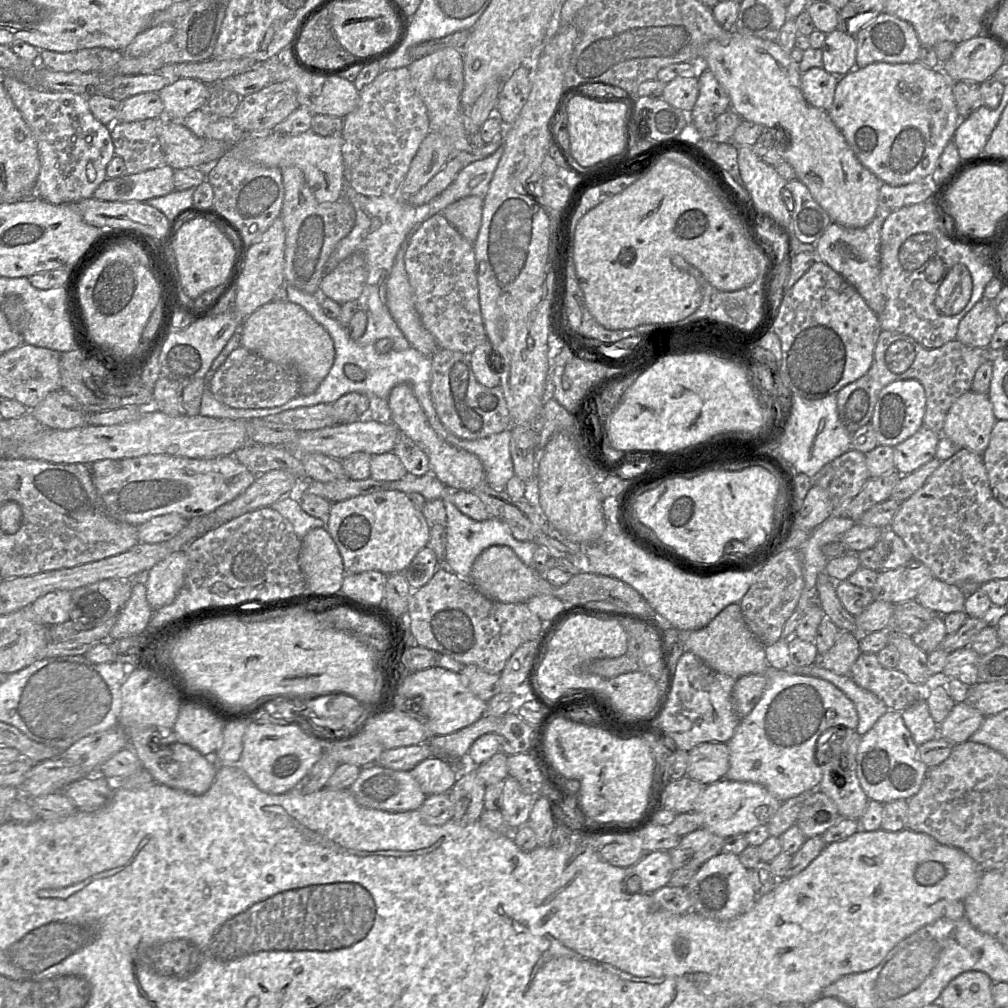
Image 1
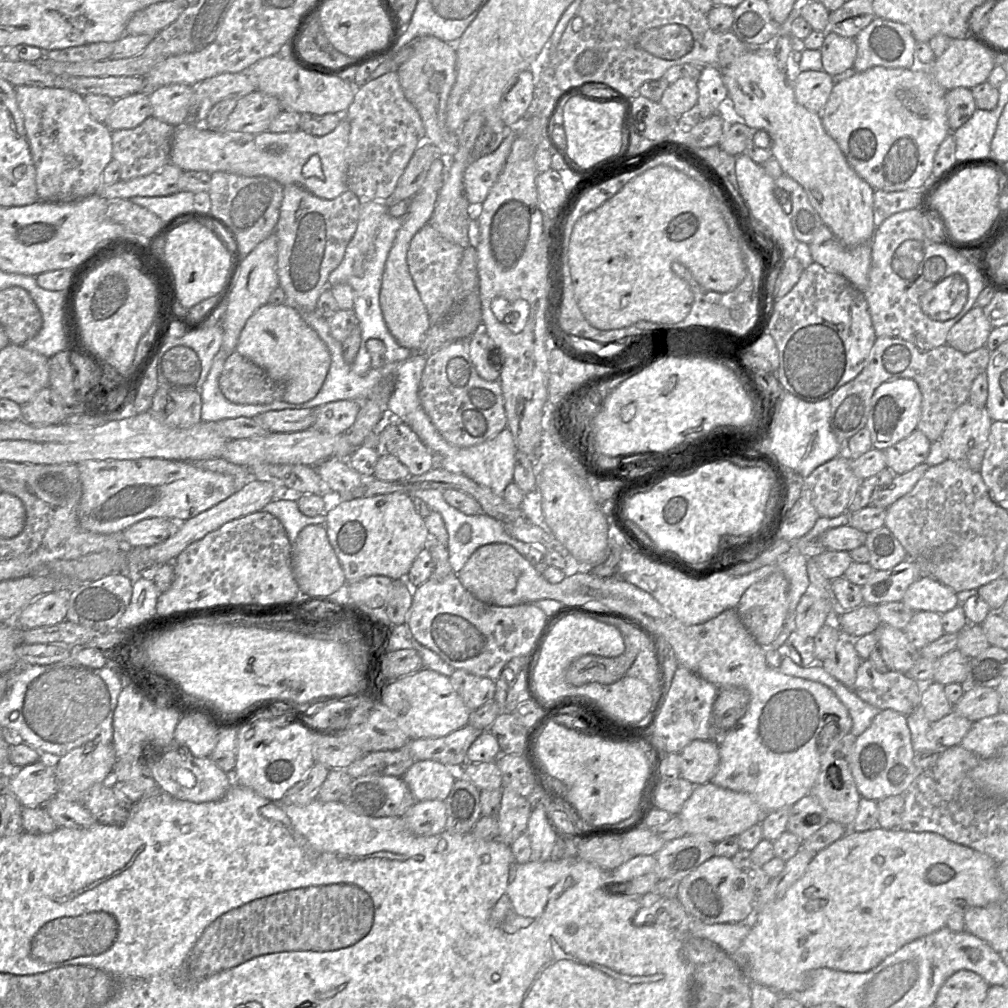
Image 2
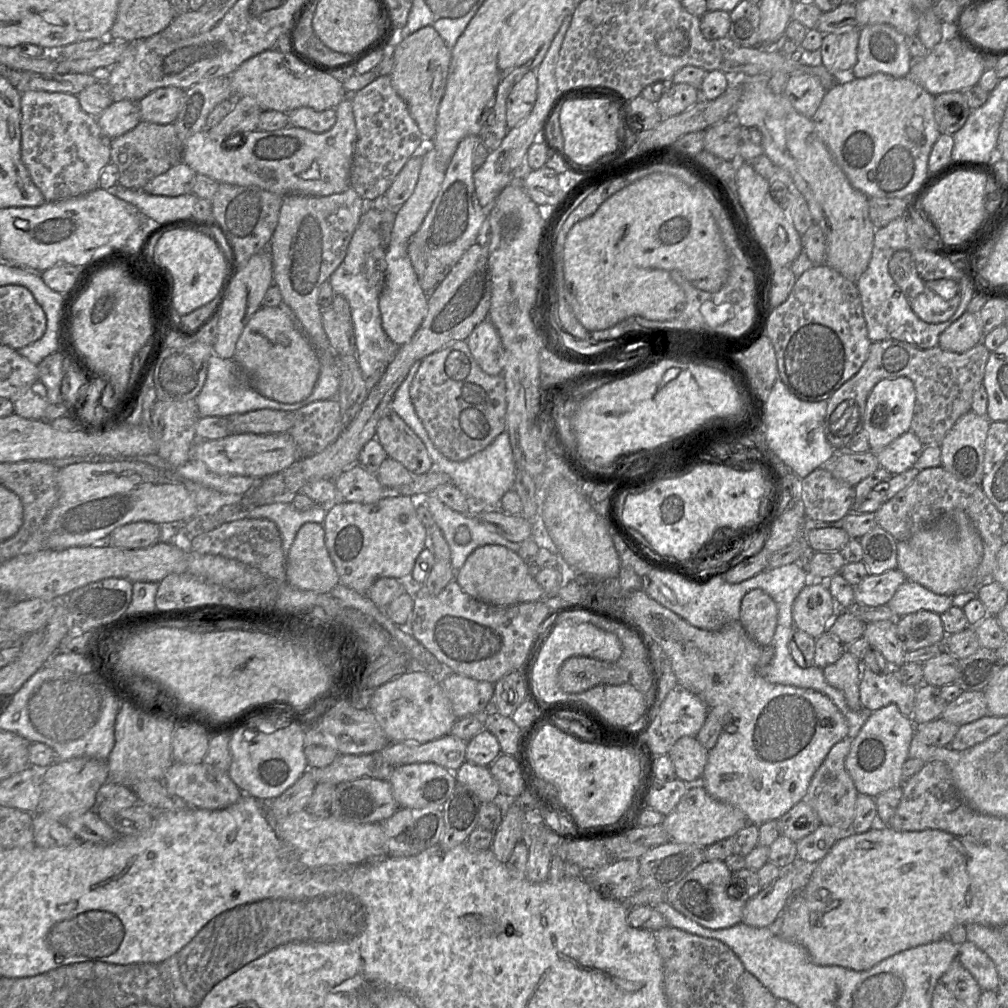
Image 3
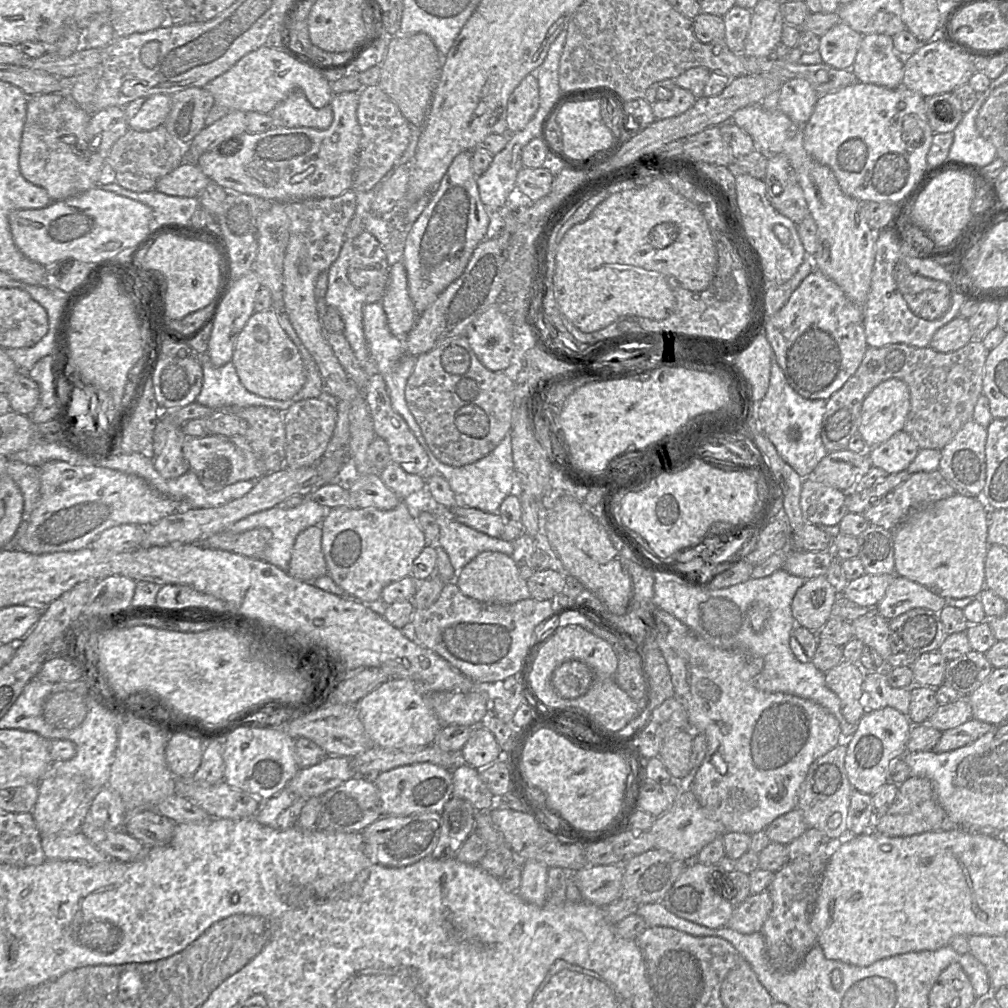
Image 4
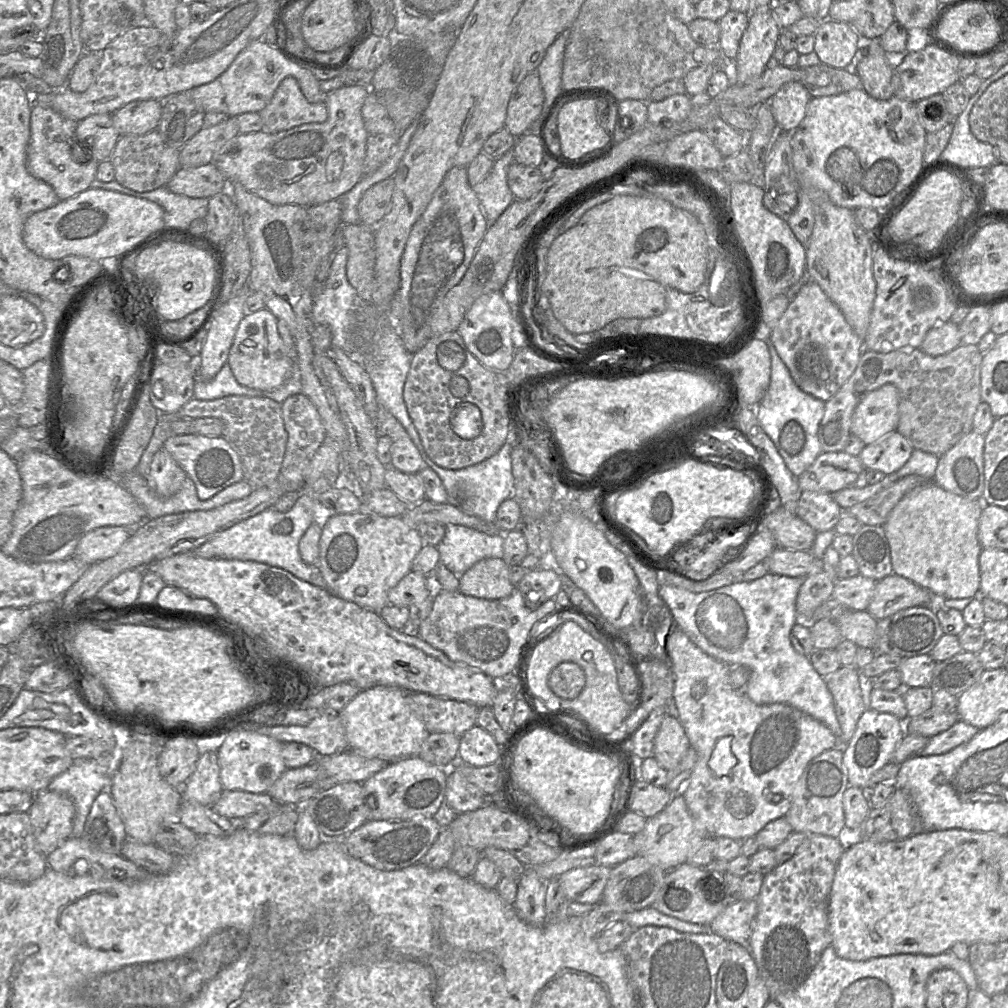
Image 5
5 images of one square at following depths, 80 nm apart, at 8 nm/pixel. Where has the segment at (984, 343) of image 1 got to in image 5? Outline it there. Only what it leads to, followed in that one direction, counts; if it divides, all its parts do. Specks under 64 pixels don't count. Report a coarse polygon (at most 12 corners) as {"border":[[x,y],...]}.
{"border":[[958,325],[931,328],[919,348],[930,356],[949,353],[960,344]]}

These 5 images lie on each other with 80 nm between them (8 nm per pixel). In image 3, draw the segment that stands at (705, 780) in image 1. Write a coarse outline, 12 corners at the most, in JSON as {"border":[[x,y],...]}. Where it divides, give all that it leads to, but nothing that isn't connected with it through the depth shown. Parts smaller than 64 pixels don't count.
{"border":[[683,736],[667,755],[677,778],[699,784],[708,752]]}

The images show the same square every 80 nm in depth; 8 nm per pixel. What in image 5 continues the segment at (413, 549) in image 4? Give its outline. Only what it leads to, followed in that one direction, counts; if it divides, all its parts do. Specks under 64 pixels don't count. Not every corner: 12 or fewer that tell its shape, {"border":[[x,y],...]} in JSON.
{"border":[[402,517],[320,519],[330,593],[380,612],[424,543]]}

